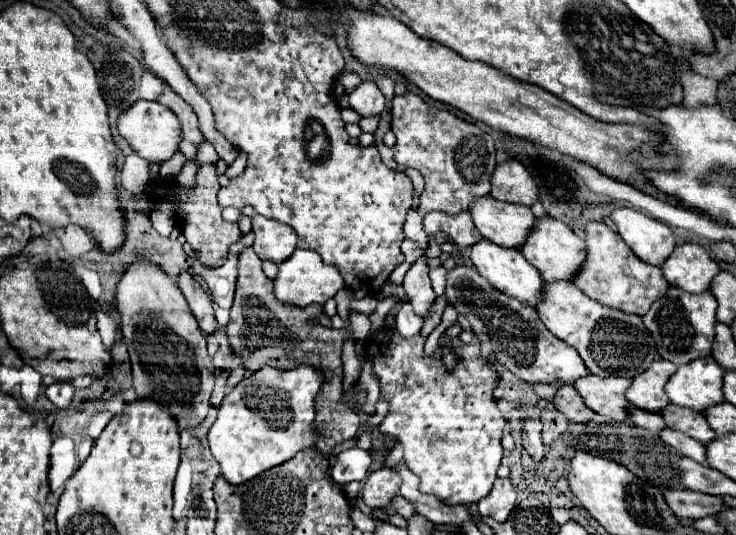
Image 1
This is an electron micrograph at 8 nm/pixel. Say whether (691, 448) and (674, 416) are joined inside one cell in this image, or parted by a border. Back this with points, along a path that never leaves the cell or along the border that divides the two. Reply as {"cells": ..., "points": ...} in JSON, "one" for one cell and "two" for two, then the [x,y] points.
{"cells":"two","points":[[666,427],[683,432],[683,434],[698,440],[706,447]]}

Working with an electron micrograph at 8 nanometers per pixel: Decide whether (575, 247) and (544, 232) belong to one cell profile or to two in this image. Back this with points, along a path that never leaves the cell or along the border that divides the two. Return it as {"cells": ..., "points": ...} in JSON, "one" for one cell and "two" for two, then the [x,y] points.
{"cells":"one","points":[[566,252]]}

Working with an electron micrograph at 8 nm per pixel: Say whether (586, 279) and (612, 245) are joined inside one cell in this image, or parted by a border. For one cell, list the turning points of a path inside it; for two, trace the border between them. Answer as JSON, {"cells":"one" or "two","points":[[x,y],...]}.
{"cells":"one","points":[[601,265]]}

